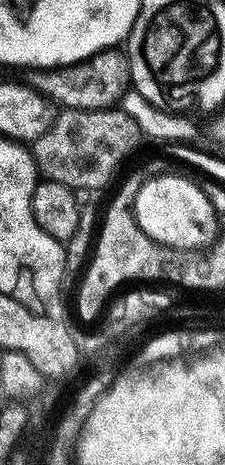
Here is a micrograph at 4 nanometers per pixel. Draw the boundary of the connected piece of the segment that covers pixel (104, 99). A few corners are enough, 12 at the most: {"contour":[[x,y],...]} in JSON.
{"contour":[[104,49],[23,83],[54,106],[112,109],[130,86],[129,58]]}

